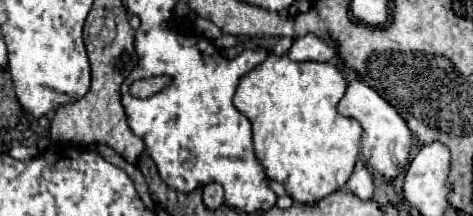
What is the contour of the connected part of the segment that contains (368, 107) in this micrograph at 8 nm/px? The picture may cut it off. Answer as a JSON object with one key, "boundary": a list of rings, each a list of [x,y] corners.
{"boundary":[[[351,81],[345,97],[339,101],[339,113],[345,117],[353,117],[361,123],[361,153],[367,161],[367,167],[381,175],[385,183],[393,183],[399,177],[399,173],[405,173],[409,169],[413,131],[409,129],[407,121],[399,115],[399,111],[389,101],[385,101],[375,89],[371,89],[363,81]]]}

